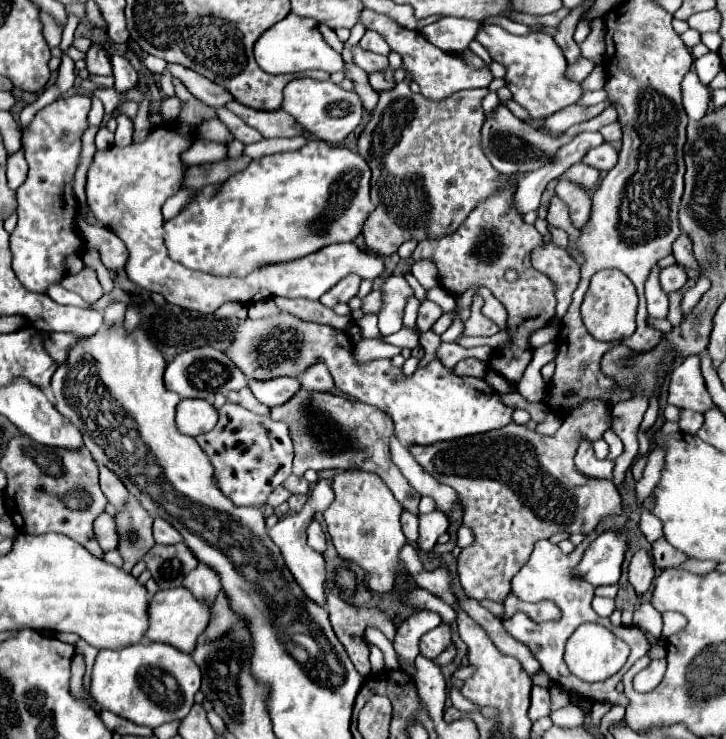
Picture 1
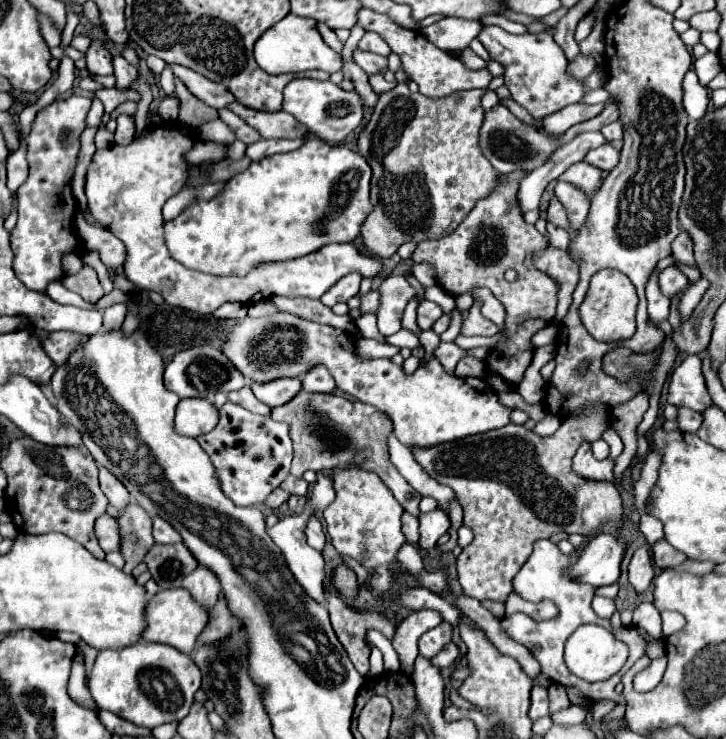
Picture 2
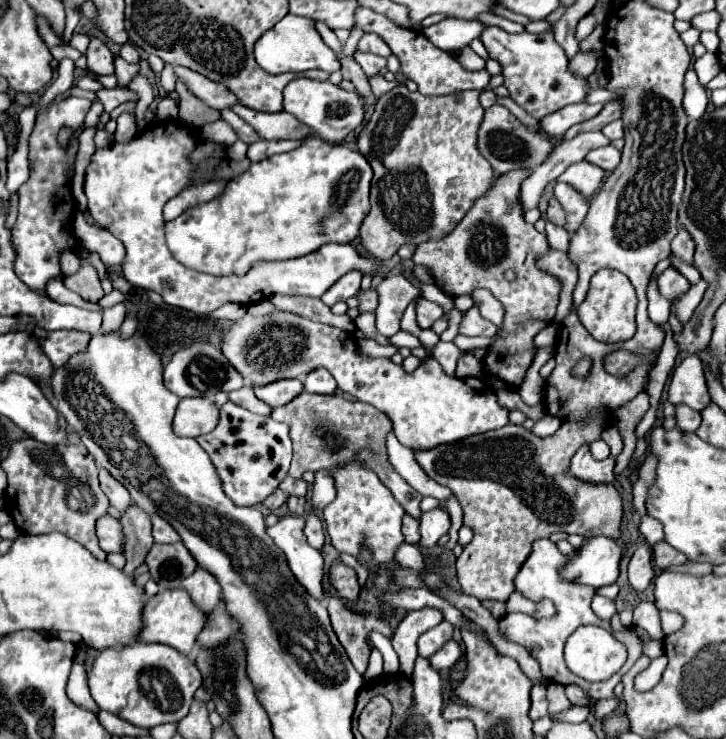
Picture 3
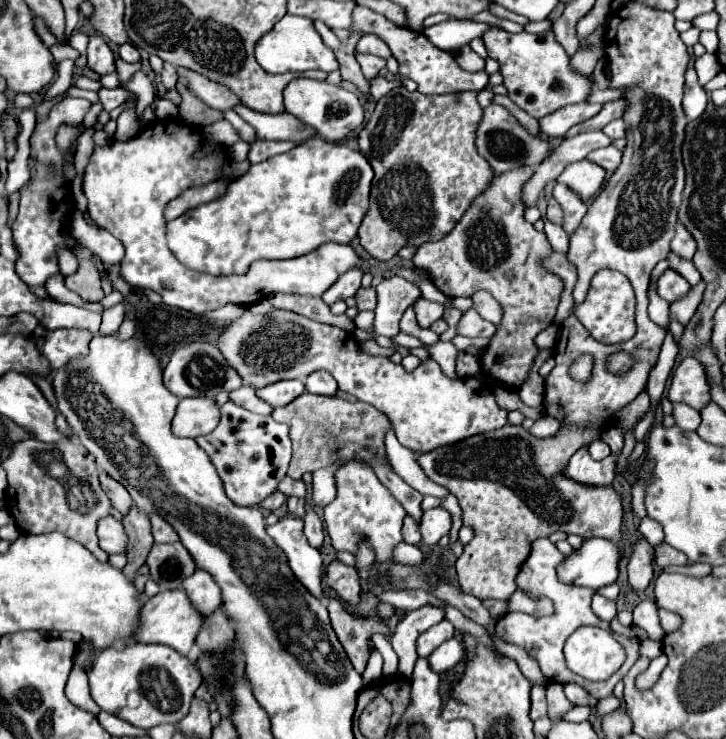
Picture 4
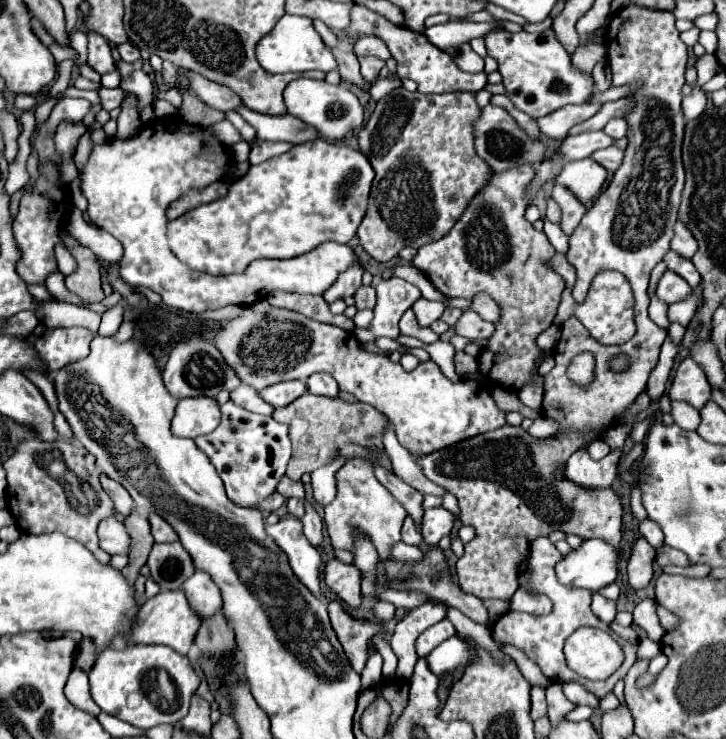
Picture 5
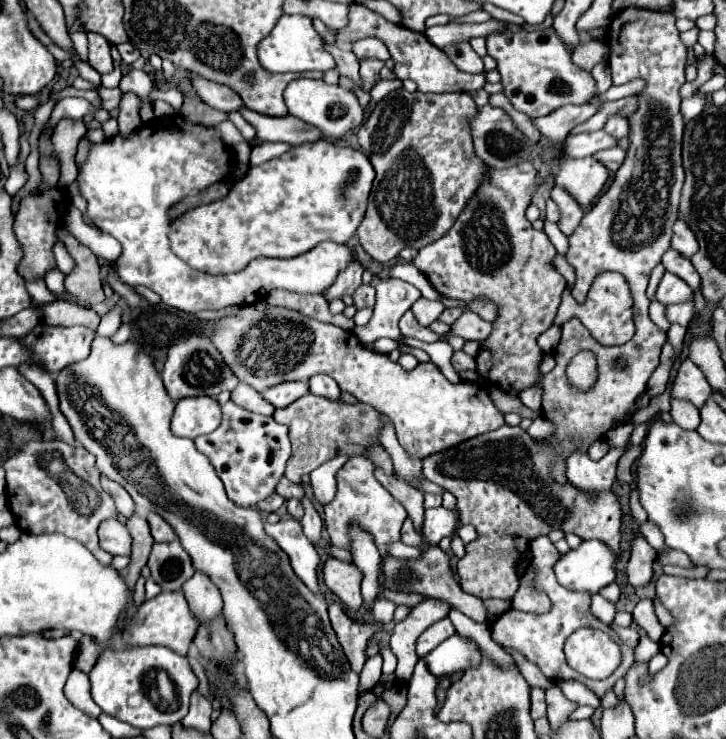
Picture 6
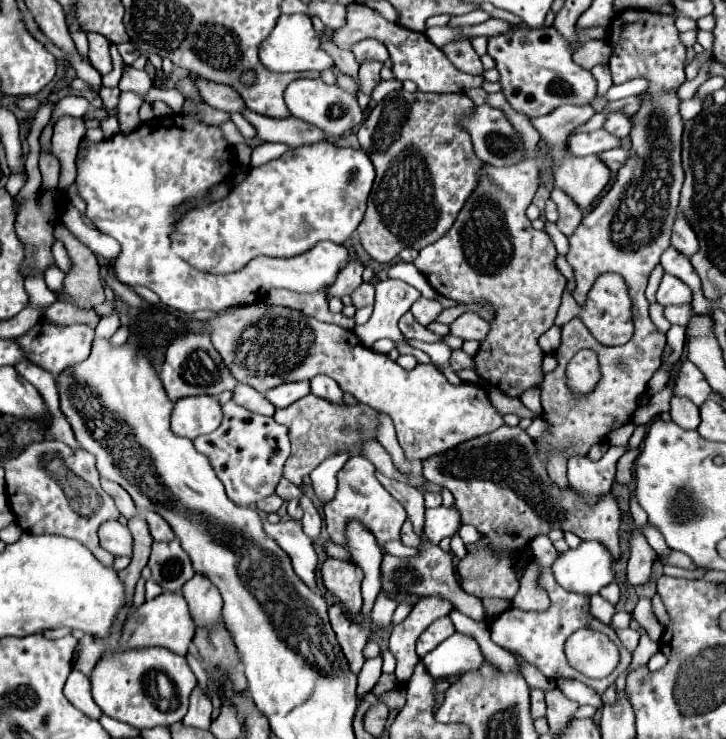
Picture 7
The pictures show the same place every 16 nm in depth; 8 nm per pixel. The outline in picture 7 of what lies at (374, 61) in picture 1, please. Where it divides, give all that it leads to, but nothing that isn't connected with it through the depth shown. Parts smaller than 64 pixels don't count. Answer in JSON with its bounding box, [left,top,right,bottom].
[358,62,382,94]

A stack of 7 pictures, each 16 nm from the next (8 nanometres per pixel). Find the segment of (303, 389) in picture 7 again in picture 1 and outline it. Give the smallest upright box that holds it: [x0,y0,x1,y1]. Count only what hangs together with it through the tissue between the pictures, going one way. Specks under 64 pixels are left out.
[250,378,300,408]

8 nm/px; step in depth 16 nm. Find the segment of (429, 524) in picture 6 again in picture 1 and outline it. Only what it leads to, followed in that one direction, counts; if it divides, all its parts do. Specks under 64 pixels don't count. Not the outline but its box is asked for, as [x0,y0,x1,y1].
[418,510,448,552]

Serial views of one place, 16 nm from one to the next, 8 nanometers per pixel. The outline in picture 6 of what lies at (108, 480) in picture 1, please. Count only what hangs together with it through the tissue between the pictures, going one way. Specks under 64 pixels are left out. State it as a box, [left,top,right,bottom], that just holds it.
[102,478,136,518]

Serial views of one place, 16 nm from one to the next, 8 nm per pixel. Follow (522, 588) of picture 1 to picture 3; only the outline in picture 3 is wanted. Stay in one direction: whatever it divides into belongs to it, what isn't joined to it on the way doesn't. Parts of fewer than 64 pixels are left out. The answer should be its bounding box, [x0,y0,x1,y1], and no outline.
[498,538,642,700]

